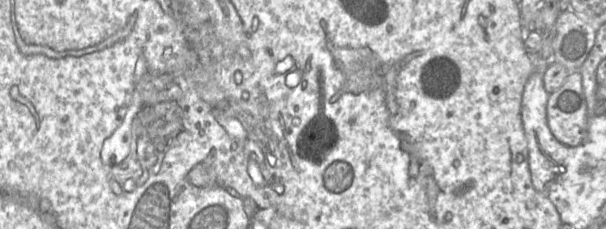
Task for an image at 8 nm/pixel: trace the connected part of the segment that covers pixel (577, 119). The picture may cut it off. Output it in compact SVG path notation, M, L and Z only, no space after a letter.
M571 71L547 102L547 123L551 133L562 144L576 147L588 133L588 113L580 71Z

